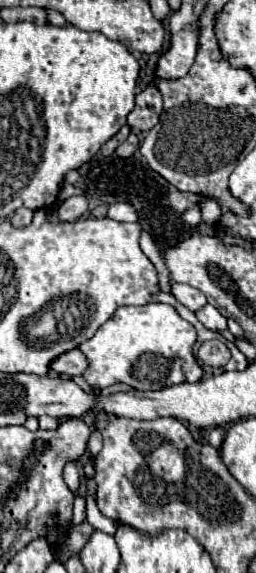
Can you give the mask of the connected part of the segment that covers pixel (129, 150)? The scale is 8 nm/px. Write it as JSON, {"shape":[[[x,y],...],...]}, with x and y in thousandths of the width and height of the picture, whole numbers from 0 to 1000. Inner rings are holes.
{"shape":[[[508,234],[500,244],[453,258],[453,269],[477,272],[477,276],[508,276],[531,262],[539,262],[539,237],[531,234]]]}

